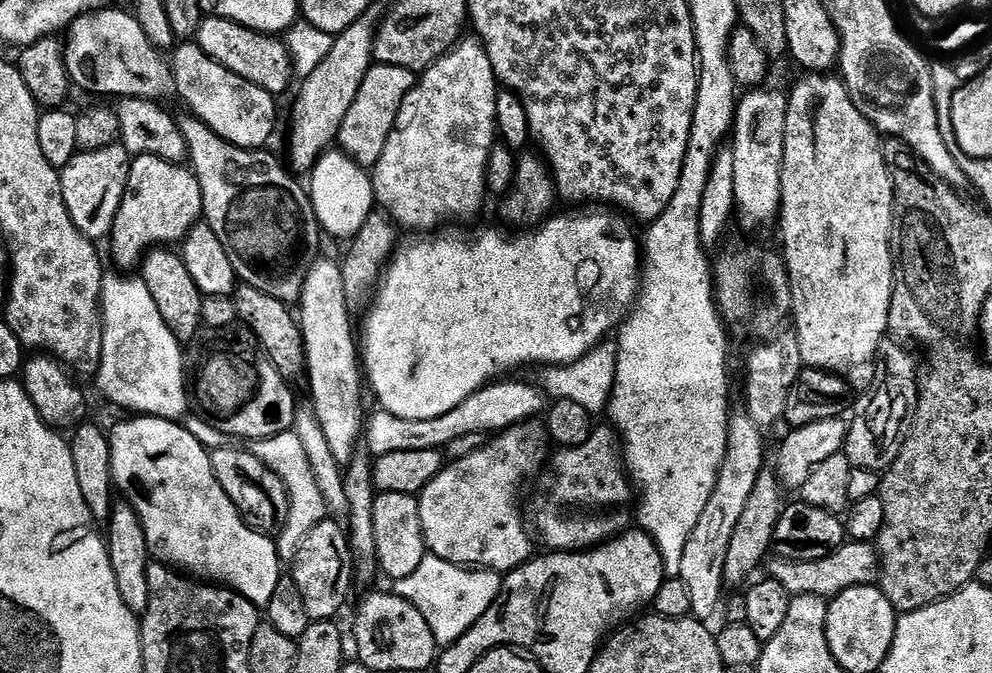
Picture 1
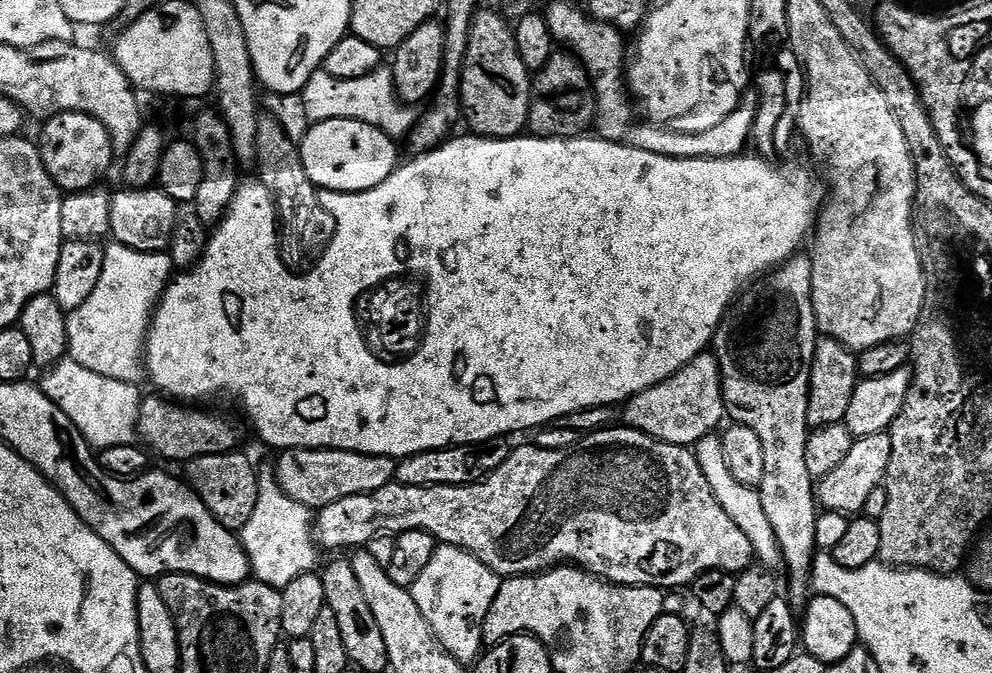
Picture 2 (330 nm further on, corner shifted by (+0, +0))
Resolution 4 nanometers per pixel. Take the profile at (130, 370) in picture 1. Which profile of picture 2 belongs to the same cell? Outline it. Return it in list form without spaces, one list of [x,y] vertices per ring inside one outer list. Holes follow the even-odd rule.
[[[109,243],[104,249],[102,278],[94,286],[94,297],[112,296],[112,300],[87,300],[78,310],[67,313],[68,356],[102,378],[139,385],[146,376],[146,345],[158,307],[155,299],[140,300],[140,296],[163,294],[173,276],[171,255],[139,252],[124,244]]]

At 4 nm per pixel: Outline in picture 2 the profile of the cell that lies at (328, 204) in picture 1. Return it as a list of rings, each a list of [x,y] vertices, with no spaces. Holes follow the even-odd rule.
[[[322,120],[313,123],[309,127],[305,138],[298,144],[302,166],[306,166],[306,174],[315,182],[317,189],[324,192],[365,192],[371,188],[377,188],[390,174],[396,171],[397,141],[386,135],[382,130],[370,126],[366,122],[357,120]]]

